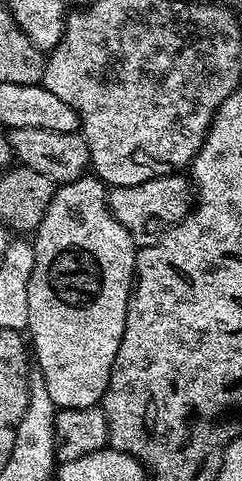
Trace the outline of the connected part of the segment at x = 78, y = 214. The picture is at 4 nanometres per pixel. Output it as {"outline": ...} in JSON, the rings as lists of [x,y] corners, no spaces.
{"outline":[[[94,176],[62,183],[33,234],[35,259],[33,276],[29,276],[29,344],[37,369],[43,374],[45,388],[49,388],[49,396],[59,410],[89,408],[102,403],[125,332],[137,247],[107,207],[107,192],[104,182]]]}

